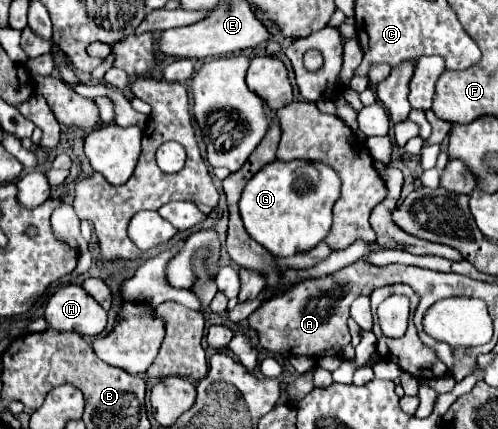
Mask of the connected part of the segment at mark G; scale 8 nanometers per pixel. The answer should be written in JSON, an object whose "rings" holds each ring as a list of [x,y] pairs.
{"rings":[[[274,160],[248,180],[240,198],[240,216],[246,232],[272,256],[288,258],[308,252],[326,240],[332,228],[332,204],[340,194],[340,178],[320,162]]]}

